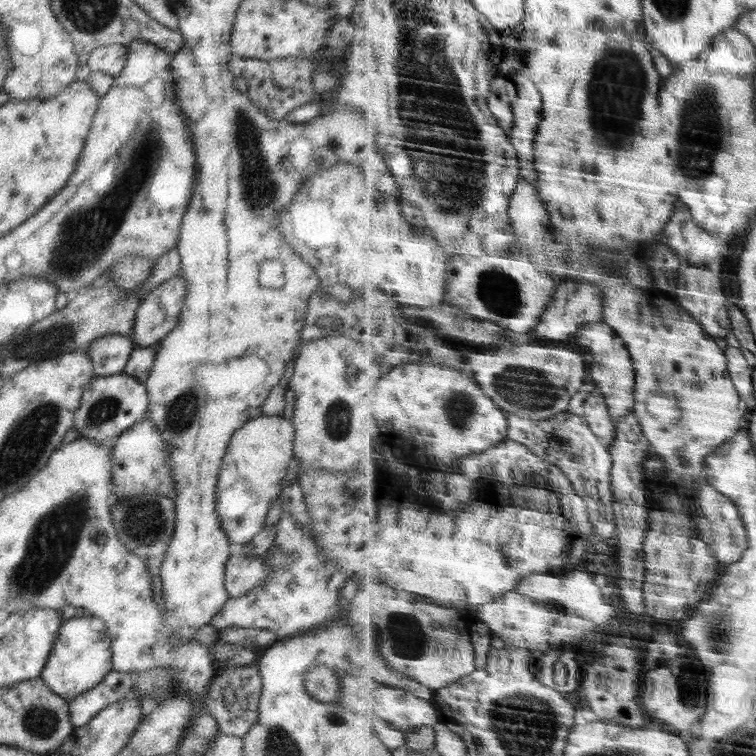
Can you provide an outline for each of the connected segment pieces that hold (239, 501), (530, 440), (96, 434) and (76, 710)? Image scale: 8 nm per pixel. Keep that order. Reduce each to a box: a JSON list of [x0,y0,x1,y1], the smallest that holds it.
[[216,415,296,544],[504,411,619,538],[73,373,148,445],[68,669,134,726]]

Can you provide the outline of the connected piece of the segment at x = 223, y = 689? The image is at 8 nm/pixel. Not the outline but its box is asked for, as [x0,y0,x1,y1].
[205,664,262,737]

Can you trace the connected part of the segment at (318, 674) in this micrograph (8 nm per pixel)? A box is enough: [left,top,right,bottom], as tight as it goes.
[303,664,341,705]

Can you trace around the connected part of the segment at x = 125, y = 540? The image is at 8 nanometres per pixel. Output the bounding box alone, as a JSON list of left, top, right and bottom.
[111,493,175,582]

